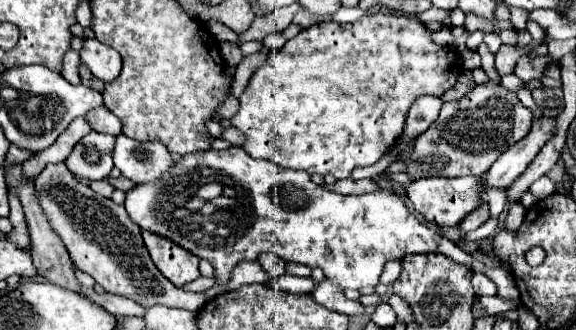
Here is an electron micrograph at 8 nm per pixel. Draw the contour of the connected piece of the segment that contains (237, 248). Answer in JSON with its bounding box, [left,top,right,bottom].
[124,147,490,289]

